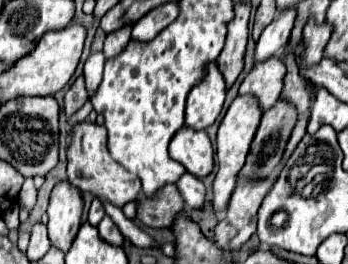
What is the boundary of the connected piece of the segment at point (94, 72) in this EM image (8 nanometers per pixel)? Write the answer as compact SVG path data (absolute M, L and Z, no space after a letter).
M93 53L93 55L89 55L89 59L87 59L87 63L85 63L83 77L85 77L85 89L87 89L89 99L95 95L95 91L97 91L97 87L99 87L99 83L101 83L103 65L105 65L103 53Z

